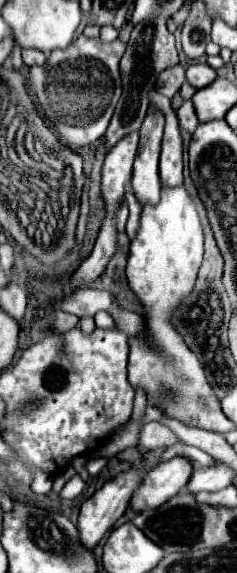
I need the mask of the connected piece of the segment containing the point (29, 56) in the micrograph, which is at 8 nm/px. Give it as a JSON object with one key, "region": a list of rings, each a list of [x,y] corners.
{"region":[[[22,49],[22,59],[28,67],[32,67],[32,65],[42,65],[46,61],[46,55],[38,49]]]}

